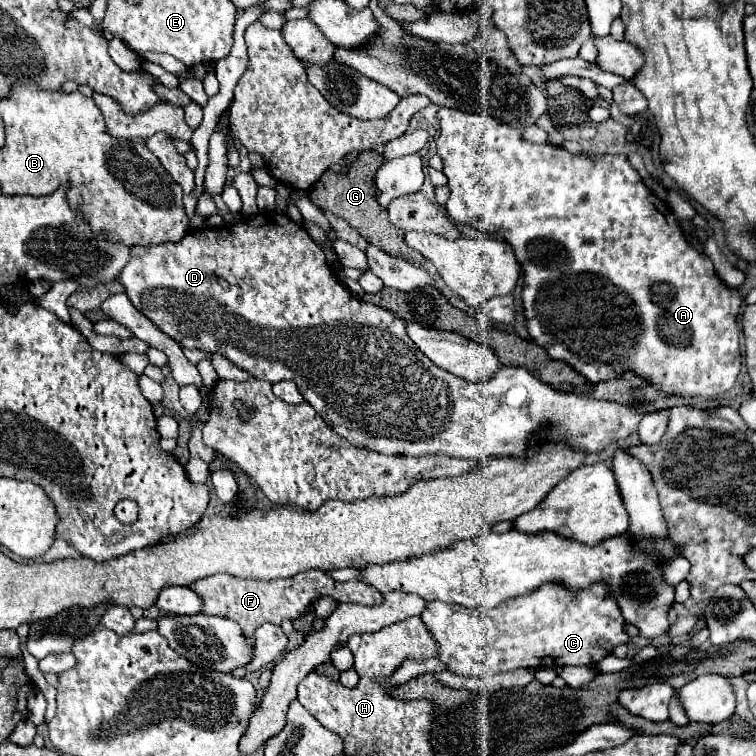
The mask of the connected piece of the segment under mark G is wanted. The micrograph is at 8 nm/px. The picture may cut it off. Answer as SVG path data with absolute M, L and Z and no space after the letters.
M376 150L364 152L360 154L360 158L348 168L346 174L334 174L334 172L324 172L322 178L310 188L308 196L310 200L324 212L330 212L338 218L344 218L350 226L354 226L370 244L374 244L376 248L396 256L396 258L404 258L408 262L424 262L422 254L412 250L410 246L406 246L404 242L404 232L398 230L390 220L386 210L378 204L378 190L376 190L376 170L384 164L384 156L378 154Z

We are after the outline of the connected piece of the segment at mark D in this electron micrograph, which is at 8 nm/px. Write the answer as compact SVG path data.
M262 212L252 218L242 220L240 224L234 226L222 226L222 228L202 228L202 230L190 230L180 242L162 242L158 246L132 246L132 258L126 264L126 268L120 274L120 284L126 288L128 298L132 304L146 316L150 318L164 334L174 338L176 342L182 344L182 348L196 348L202 352L210 354L222 354L228 358L232 364L238 368L246 370L250 376L266 382L280 382L280 380L292 380L304 400L314 406L314 410L324 418L324 422L334 428L342 438L346 438L350 444L358 448L368 448L376 450L382 454L408 454L408 456L428 456L428 454L448 454L452 458L464 458L464 460L482 460L482 458L498 458L498 456L522 456L526 450L528 436L540 428L540 424L550 424L550 438L564 440L568 438L572 444L582 446L586 452L600 452L608 448L610 444L618 440L626 440L640 422L640 412L644 412L642 404L640 406L624 406L616 402L606 402L606 400L594 400L594 398L584 398L580 394L568 394L554 390L552 386L540 382L534 378L528 370L524 368L508 368L502 366L496 372L496 378L488 378L480 384L466 382L462 378L456 378L454 374L444 372L438 368L434 362L430 362L418 346L408 338L406 334L406 322L402 318L396 318L396 314L376 306L362 302L354 298L346 288L342 288L332 274L332 270L326 264L324 252L314 244L314 240L308 236L308 232L292 222L288 216L278 214L278 212Z

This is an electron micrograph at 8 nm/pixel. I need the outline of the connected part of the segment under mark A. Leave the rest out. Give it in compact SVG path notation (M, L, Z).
M442 108L438 110L436 118L440 122L436 154L444 162L442 172L446 174L448 188L450 188L446 212L456 224L470 226L488 234L498 234L512 246L518 264L522 264L524 268L522 302L526 310L528 332L534 338L534 342L548 352L550 358L568 362L576 372L586 376L592 384L618 378L624 370L632 370L640 378L648 380L650 384L658 386L662 392L672 396L716 398L720 394L726 394L734 386L736 376L742 368L738 324L736 324L736 314L740 310L742 296L738 290L730 290L728 286L724 286L722 280L716 276L710 258L706 254L700 254L696 248L688 244L674 212L664 204L664 200L660 200L656 194L652 194L646 188L646 184L642 182L638 172L628 164L624 154L616 154L616 156L604 154L604 156L590 158L586 154L572 154L566 148L554 144L532 144L522 138L522 128L512 128L504 122L496 122L492 116L486 114L468 114L462 110Z

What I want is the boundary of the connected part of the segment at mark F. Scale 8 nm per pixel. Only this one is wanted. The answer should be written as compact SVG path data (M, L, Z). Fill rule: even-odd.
M308 570L292 578L280 578L280 580L268 580L268 582L242 580L228 574L216 574L216 576L190 584L190 588L202 596L204 614L218 614L218 616L238 622L246 636L252 636L254 630L264 622L280 624L284 618L294 620L302 616L306 608L322 596L332 596L338 602L354 602L354 604L382 602L382 594L374 586L368 586L364 582L336 582L332 576L328 576L322 570Z

